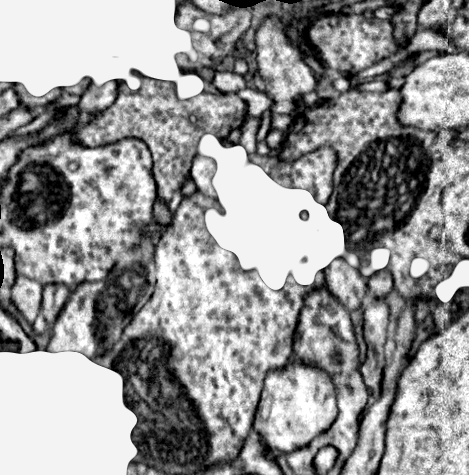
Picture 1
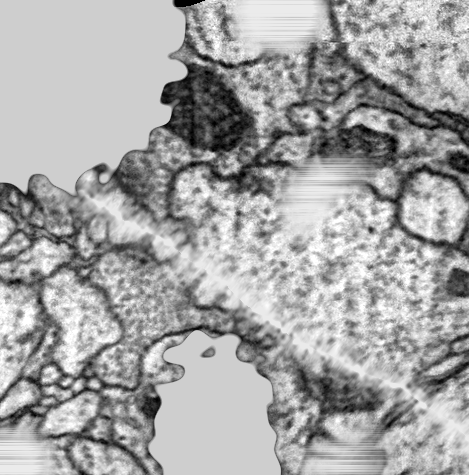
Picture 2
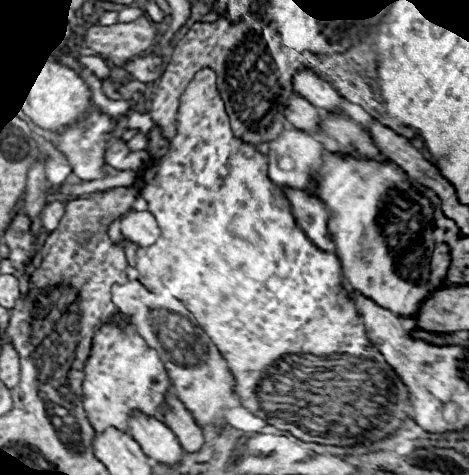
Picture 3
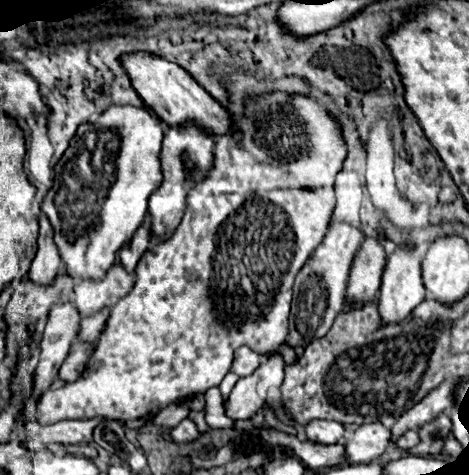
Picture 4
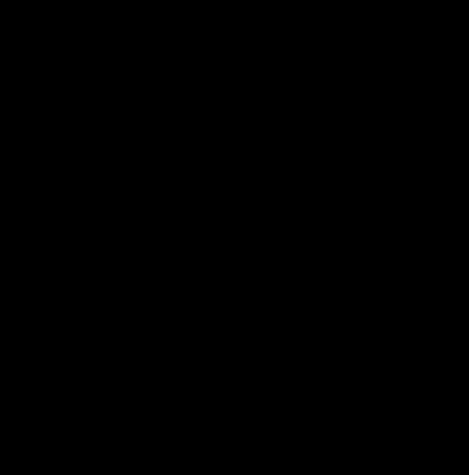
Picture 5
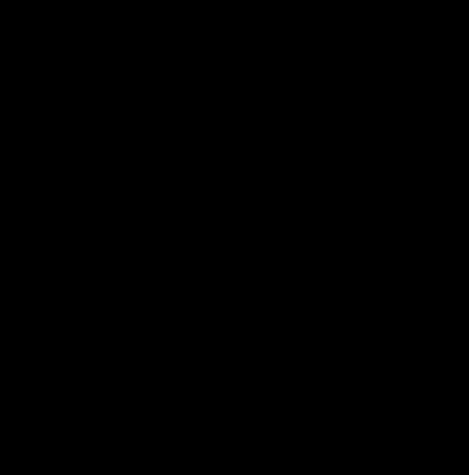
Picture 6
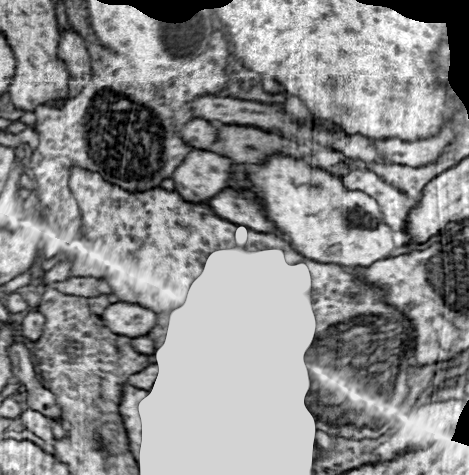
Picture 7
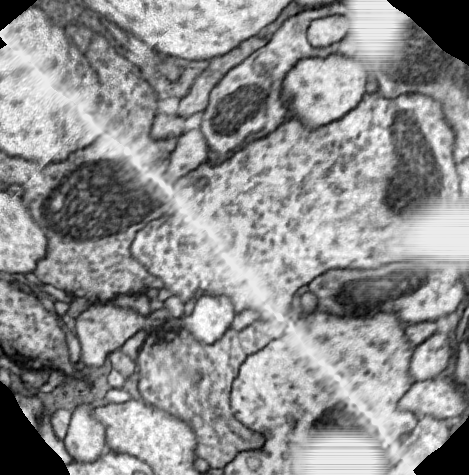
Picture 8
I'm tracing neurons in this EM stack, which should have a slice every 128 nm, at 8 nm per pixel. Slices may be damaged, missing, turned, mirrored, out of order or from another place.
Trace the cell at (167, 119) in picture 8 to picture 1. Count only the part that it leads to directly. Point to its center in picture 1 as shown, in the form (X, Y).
(380, 283)

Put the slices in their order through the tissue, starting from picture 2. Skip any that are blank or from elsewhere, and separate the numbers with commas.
2, 8, 1, 7, 3, 4

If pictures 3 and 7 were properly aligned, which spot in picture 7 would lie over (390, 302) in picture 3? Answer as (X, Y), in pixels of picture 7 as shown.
(353, 251)

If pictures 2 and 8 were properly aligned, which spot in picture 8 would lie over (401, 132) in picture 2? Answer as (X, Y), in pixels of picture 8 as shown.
(264, 59)

